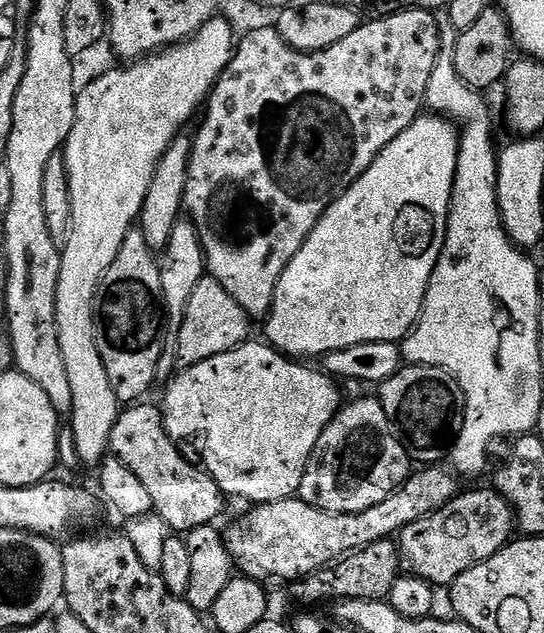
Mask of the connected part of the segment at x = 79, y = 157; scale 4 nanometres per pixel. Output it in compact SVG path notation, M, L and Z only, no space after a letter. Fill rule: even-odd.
M222 19L208 21L189 40L96 77L83 92L81 89L77 93L76 122L72 126L72 134L68 134L64 149L72 198L72 226L68 234L68 246L61 249L60 282L56 286L56 326L60 338L60 355L64 358L64 366L72 385L72 410L68 423L74 427L74 452L86 464L98 466L107 459L112 426L116 426L120 411L116 390L112 390L112 382L108 382L108 370L104 370L104 358L100 358L94 337L98 288L104 274L108 274L108 266L116 262L116 254L124 238L135 227L144 206L144 198L148 195L148 186L152 186L152 174L156 174L156 166L164 150L168 150L170 143L185 129L182 127L194 115L199 115L200 109L209 100L214 85L234 57L234 28Z

